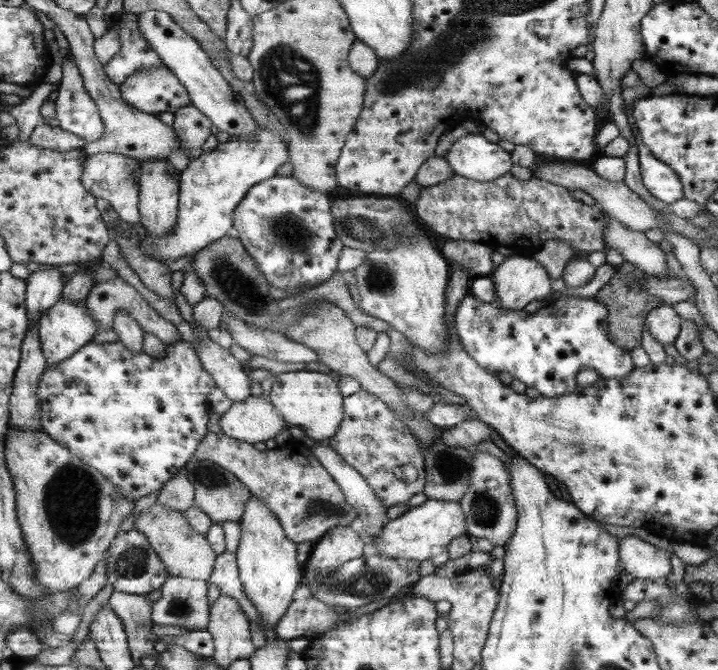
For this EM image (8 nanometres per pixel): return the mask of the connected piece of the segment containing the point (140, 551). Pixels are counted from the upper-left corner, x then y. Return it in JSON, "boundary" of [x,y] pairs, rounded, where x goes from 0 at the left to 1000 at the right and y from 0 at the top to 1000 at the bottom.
{"boundary":[[[189,790],[166,793],[155,816],[149,819],[148,828],[149,870],[156,872],[159,881],[164,884],[203,888],[212,881],[223,879],[237,860],[233,843],[227,840],[221,825],[212,818],[205,800]]]}

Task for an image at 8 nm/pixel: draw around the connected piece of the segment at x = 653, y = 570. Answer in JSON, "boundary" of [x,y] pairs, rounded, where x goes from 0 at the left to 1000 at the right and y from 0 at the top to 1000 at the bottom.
{"boundary":[[[872,799],[864,804],[864,836],[875,857],[889,864],[918,864],[936,854],[933,825],[891,804]]]}

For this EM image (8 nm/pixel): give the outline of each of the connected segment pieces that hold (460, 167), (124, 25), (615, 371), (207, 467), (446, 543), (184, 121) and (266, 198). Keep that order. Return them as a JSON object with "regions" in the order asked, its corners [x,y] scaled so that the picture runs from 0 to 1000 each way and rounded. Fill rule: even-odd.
{"regions":[[[[673,200],[642,204],[620,237],[634,252],[634,260],[663,270],[691,269],[712,260],[714,240],[705,224],[699,224],[694,213],[680,212]]],[[[175,18],[162,31],[169,70],[148,96],[143,96],[143,106],[159,125],[169,127],[191,107],[230,99],[221,79],[199,52],[192,33],[192,22]]],[[[653,437],[634,472],[639,507],[669,549],[692,563],[709,558],[760,594],[802,585],[802,558],[811,551],[826,551],[838,564],[869,564],[884,554],[877,525],[847,507],[844,481],[845,460],[836,451],[792,442],[738,467],[731,461],[703,464]]],[[[272,679],[266,681],[265,690],[259,693],[262,716],[267,719],[272,728],[270,749],[273,757],[284,763],[298,781],[334,779],[340,763],[344,760],[344,751],[350,746],[350,733],[319,701],[299,690],[279,687]]],[[[595,745],[591,752],[585,752],[579,758],[568,758],[554,773],[542,776],[531,797],[519,804],[518,812],[529,830],[560,839],[602,836],[604,845],[614,846],[627,834],[625,816],[628,809],[648,797],[650,797],[650,769],[641,758],[638,749]]],[[[270,157],[248,161],[242,170],[240,191],[252,209],[252,221],[265,236],[283,230],[281,218],[295,201],[294,179]]],[[[384,261],[357,273],[344,287],[343,296],[327,310],[325,349],[355,385],[362,407],[372,413],[373,425],[398,434],[407,443],[451,424],[472,404],[472,387],[482,367],[467,342],[464,300],[458,290],[429,281],[407,261]]]]}

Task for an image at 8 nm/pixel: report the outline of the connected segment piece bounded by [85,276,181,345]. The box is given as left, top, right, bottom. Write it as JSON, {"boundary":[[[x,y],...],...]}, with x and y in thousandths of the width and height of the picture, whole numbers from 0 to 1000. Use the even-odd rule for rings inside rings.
{"boundary":[[[166,412],[153,421],[136,422],[128,428],[127,440],[118,448],[121,460],[125,460],[127,472],[131,472],[132,484],[136,484],[136,496],[157,493],[159,473],[166,463],[175,464],[198,488],[199,496],[210,496],[219,501],[227,512],[235,515],[245,507],[252,507],[248,491],[234,478],[228,478],[212,458],[209,458],[201,445]]]}

